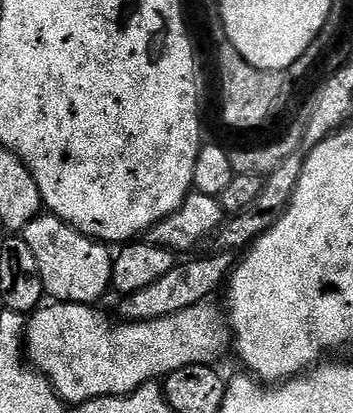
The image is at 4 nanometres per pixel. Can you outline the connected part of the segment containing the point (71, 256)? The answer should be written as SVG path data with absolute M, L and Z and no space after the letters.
M52 214L36 216L31 226L25 228L23 238L35 250L46 297L63 304L96 305L97 300L104 298L105 291L110 291L115 257L110 245L85 236Z

